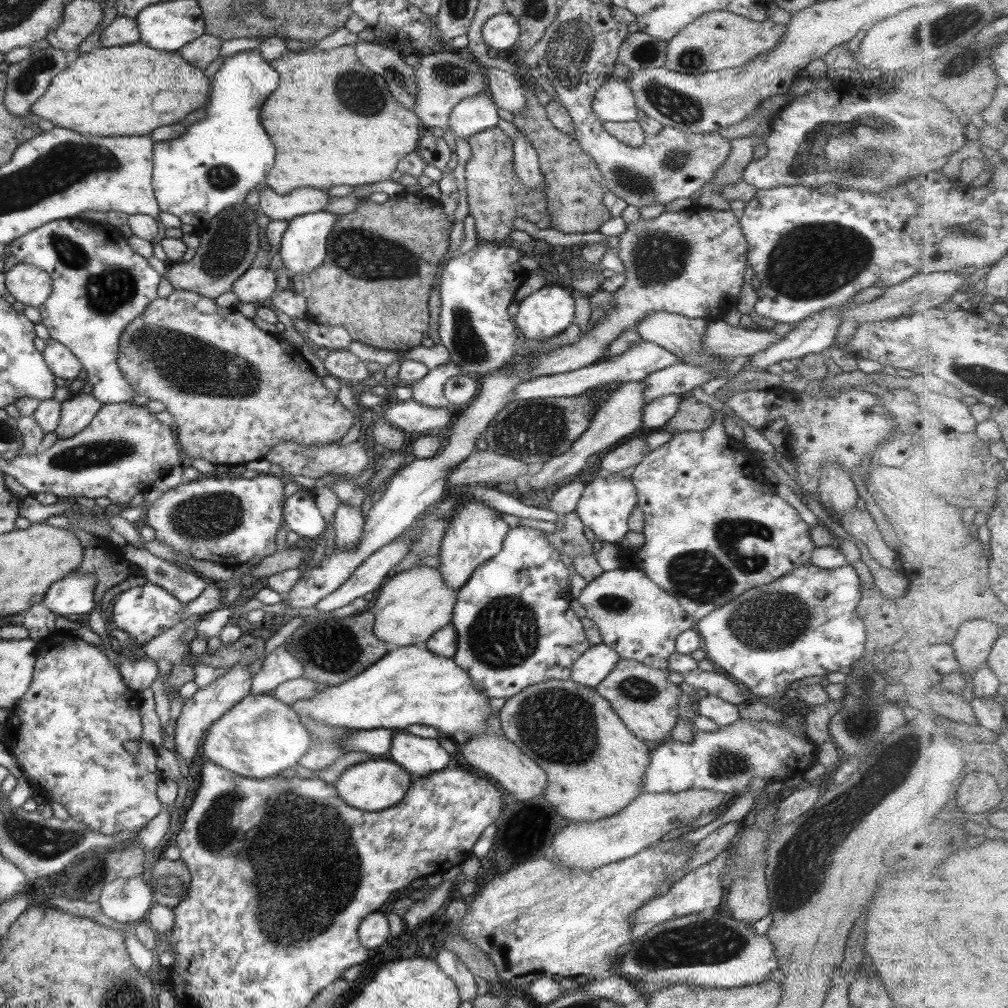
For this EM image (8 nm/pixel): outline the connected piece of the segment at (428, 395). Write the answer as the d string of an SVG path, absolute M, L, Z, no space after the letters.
M442 364L430 370L426 376L410 384L412 399L426 407L452 409L452 405L445 398L443 389L448 378L462 374L462 369L454 364Z

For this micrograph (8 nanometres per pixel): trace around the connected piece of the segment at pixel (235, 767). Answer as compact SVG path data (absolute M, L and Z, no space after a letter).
M250 693L208 728L201 754L240 776L265 779L295 767L310 743L309 732L292 706L270 695Z

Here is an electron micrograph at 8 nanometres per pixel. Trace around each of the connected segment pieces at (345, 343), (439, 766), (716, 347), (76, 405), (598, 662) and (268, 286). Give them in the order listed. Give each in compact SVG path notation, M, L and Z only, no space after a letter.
M307 316L305 319L307 332L304 334L306 341L316 348L326 348L330 352L341 349L348 349L352 339L350 335L340 326L326 326L317 324L313 317Z
M396 730L391 738L390 758L411 774L413 780L446 768L450 754L437 738L414 736Z
M713 319L706 322L706 335L704 335L704 339L702 339L702 354L706 354L706 356L720 356L720 358L723 359L742 356L752 357L780 342L782 338L783 337L776 334L774 330L767 328L766 330L753 330L743 328L742 326L732 327L720 319Z
M76 389L70 399L61 403L61 419L55 429L58 439L73 437L86 428L103 405L92 395L84 395Z
M604 644L592 645L575 660L570 671L570 679L582 686L595 689L600 681L608 676L619 658L612 647Z
M270 264L250 267L236 279L232 288L239 302L252 302L256 305L266 303L276 290L276 272Z

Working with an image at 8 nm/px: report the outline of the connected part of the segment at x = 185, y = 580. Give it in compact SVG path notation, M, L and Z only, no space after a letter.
M126 544L120 549L126 560L139 566L141 574L146 577L148 583L161 586L185 606L188 602L196 600L196 597L208 586L204 582L204 576L184 569L172 561L156 557L144 547L136 548Z

